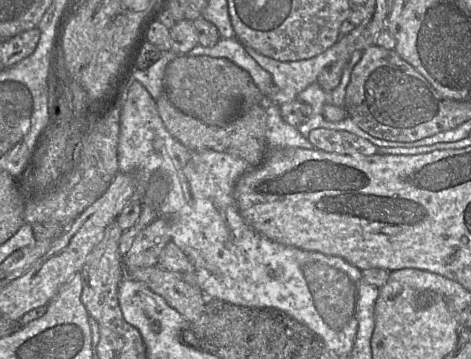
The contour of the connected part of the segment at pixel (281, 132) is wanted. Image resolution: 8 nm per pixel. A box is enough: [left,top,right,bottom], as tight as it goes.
[266,106,315,149]

